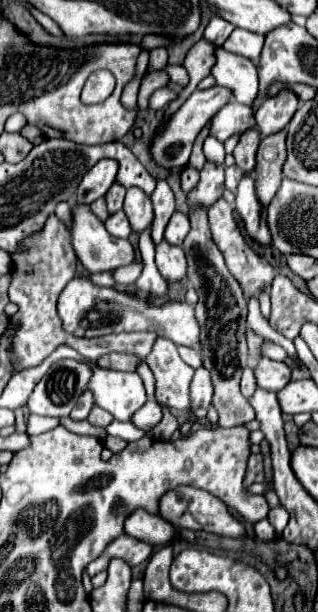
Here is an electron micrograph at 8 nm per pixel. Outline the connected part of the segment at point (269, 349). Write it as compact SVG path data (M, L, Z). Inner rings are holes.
M265 343L261 349L261 356L283 362L288 358L286 351L273 343Z

